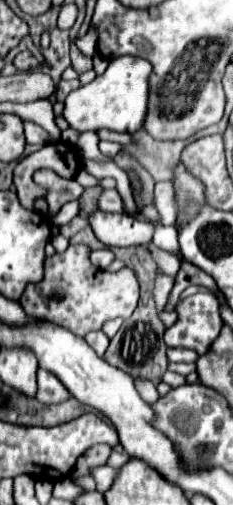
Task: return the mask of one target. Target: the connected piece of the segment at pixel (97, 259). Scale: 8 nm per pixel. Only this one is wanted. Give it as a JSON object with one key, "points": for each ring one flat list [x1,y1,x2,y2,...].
{"points":[[101,248,101,250,93,250,91,252,91,262,97,268,107,268,113,260,115,260,115,256,113,256,113,252,109,248]]}

